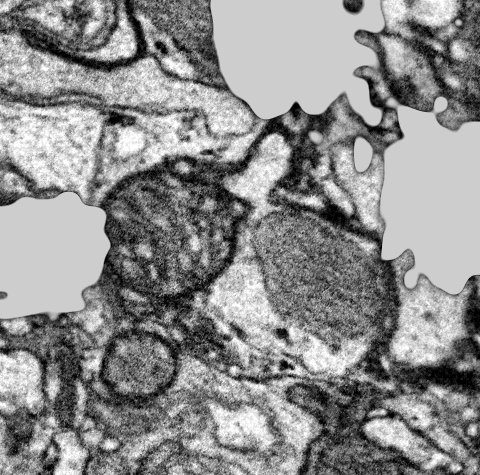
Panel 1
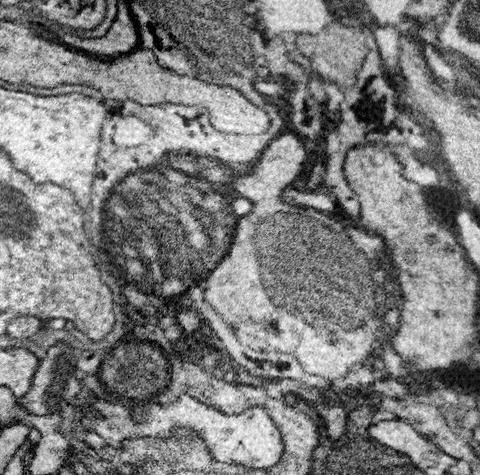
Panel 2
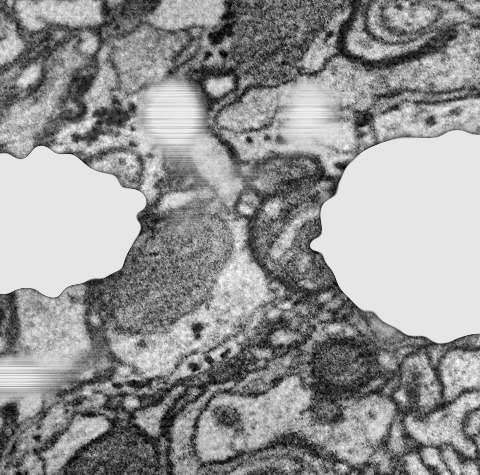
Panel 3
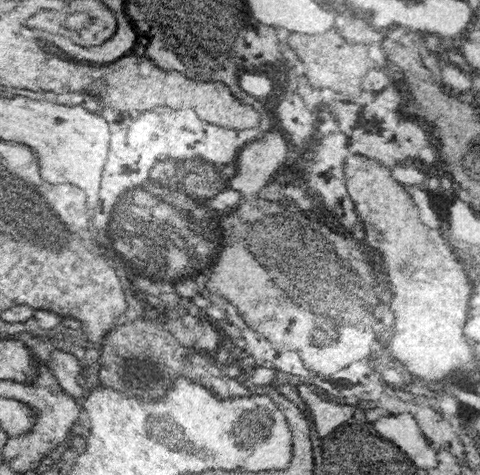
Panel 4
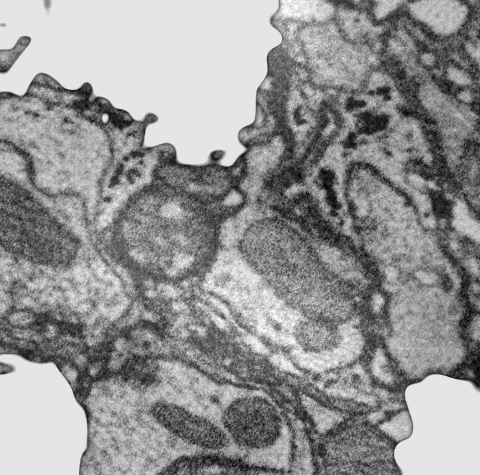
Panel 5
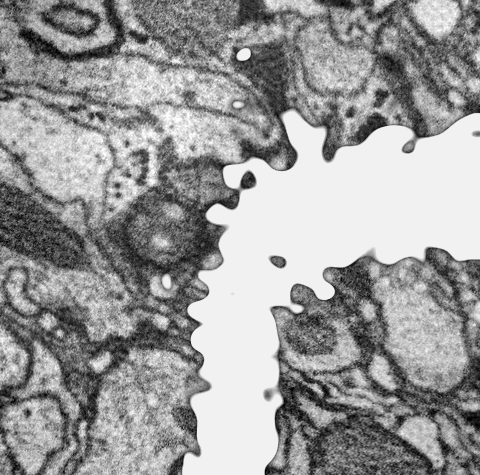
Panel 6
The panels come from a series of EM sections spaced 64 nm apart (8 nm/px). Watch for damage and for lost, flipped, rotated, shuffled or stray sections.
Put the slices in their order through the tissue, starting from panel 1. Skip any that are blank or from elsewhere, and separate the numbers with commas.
1, 2, 3, 4, 5, 6

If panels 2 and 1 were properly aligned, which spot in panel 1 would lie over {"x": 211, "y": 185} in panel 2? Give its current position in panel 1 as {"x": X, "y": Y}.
{"x": 205, "y": 188}

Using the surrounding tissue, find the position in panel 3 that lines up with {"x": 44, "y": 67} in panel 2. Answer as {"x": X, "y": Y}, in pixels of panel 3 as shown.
{"x": 440, "y": 75}

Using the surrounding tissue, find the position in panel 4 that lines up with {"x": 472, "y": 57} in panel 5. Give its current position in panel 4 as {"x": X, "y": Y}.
{"x": 475, "y": 60}

